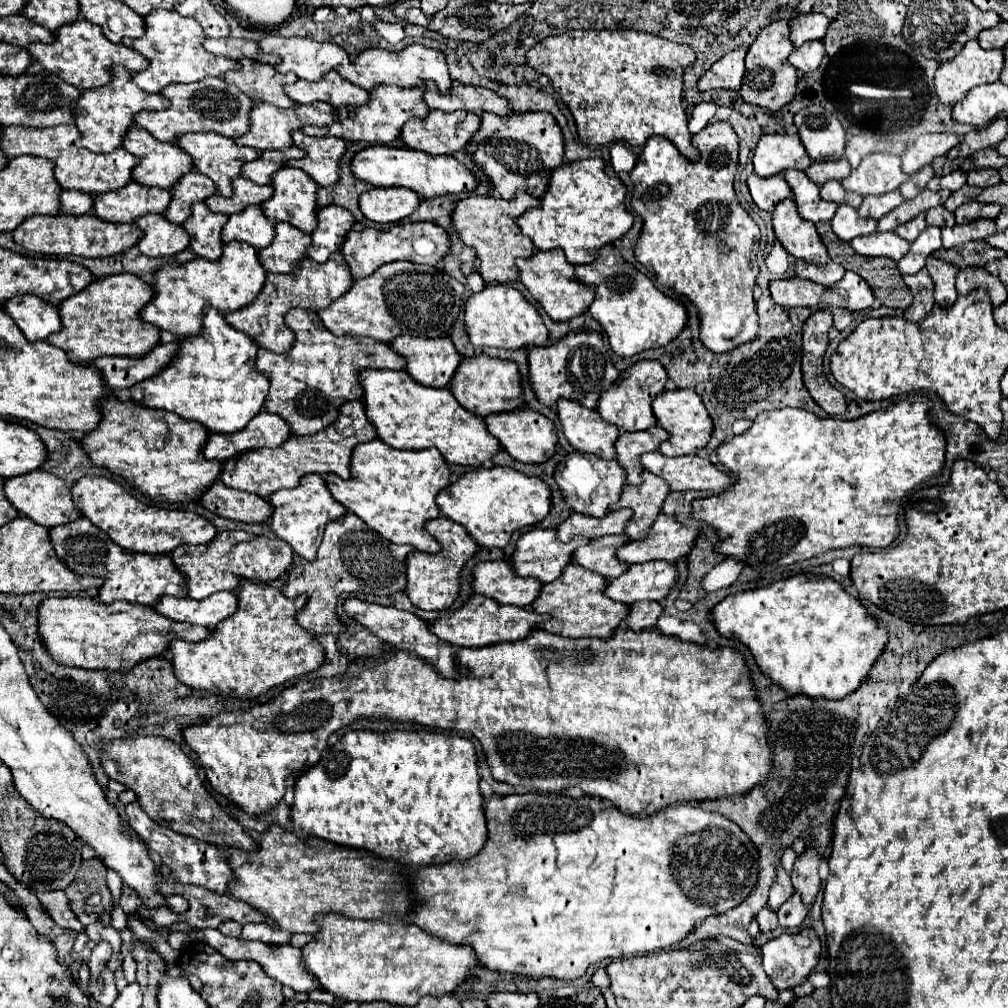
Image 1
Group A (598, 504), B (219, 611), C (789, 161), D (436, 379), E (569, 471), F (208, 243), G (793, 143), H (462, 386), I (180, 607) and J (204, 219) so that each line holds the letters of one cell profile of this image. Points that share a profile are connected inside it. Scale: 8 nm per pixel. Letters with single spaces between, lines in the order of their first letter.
A E
B I
C G
D
F J
H

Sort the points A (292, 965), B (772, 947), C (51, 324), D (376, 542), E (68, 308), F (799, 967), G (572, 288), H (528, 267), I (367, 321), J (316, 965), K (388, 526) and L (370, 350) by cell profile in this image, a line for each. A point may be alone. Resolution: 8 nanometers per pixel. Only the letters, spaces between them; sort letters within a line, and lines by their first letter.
A
B F
C
D
E
G H
I
J
K
L

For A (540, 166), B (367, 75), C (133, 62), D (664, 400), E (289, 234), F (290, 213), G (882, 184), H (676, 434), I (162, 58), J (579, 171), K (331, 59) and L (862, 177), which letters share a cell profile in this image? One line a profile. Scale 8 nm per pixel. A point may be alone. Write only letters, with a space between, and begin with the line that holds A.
A
B
C
D H
E
F
G L
I
J
K

